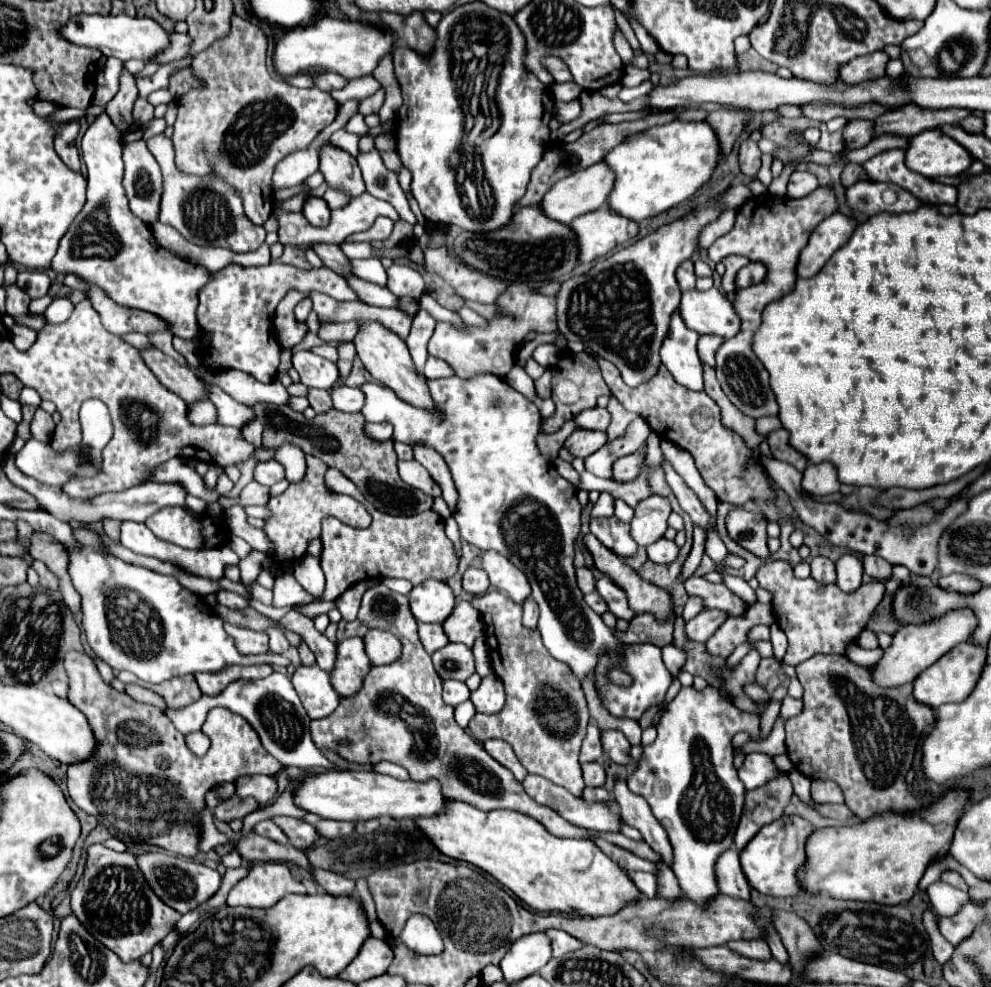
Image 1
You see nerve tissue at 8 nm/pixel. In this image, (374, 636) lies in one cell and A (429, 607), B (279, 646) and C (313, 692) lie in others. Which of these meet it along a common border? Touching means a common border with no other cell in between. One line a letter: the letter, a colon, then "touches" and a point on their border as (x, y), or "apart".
A: apart
B: apart
C: apart

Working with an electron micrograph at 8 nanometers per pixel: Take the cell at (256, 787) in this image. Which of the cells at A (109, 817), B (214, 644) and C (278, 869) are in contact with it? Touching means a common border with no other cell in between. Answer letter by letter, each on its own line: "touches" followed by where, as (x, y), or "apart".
A: touches (255, 773)
B: apart
C: apart

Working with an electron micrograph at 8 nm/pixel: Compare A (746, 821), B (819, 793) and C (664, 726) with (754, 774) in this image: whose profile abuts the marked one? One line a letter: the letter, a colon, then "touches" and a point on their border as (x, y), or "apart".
A: touches (764, 783)
B: apart
C: touches (741, 780)

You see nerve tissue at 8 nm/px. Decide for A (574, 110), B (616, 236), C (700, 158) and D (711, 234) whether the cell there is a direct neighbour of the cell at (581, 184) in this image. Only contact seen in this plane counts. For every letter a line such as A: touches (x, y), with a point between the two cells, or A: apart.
A: apart
B: touches (588, 213)
C: touches (613, 182)
D: apart

